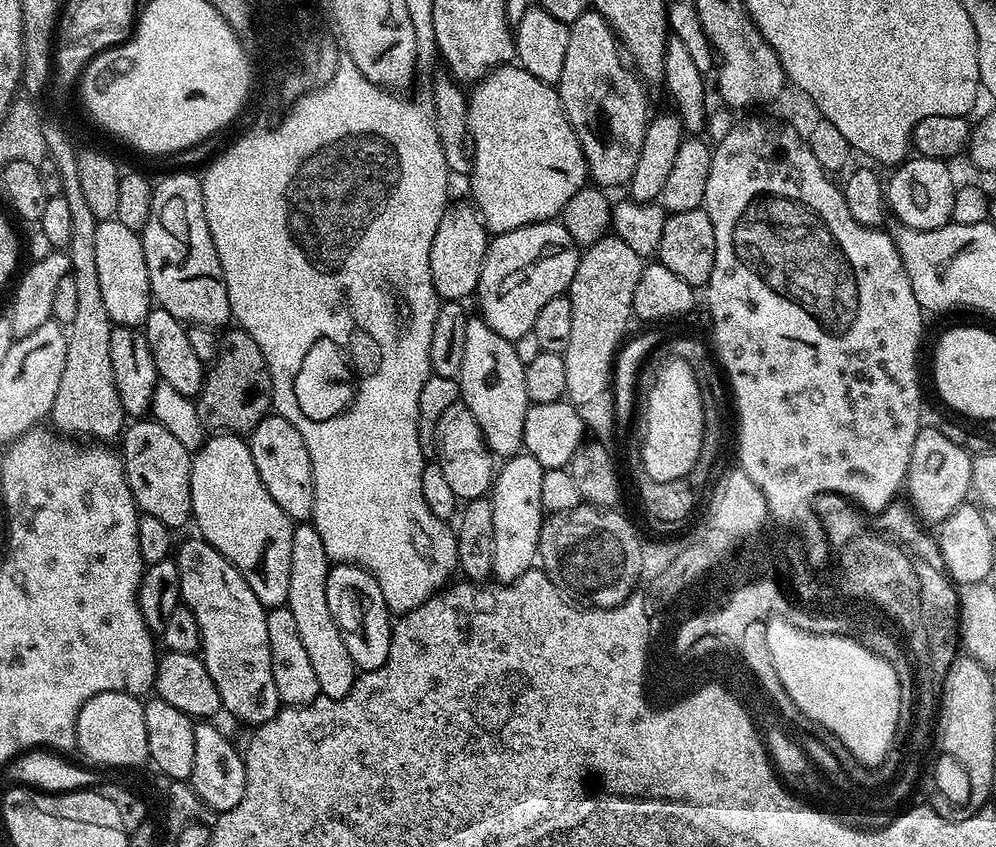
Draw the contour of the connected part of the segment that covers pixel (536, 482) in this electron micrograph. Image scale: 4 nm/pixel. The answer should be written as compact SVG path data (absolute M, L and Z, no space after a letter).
M523 450L515 456L507 457L504 464L495 469L492 487L490 489L490 501L493 510L493 566L491 575L501 584L508 584L517 580L522 574L526 574L528 568L537 563L540 551L540 531L546 519L546 513L542 506L542 478L546 469L528 452Z

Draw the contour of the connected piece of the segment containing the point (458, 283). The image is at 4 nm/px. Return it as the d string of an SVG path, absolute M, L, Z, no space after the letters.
M449 203L442 214L442 222L438 222L438 234L434 234L434 242L430 242L430 278L441 301L467 301L467 296L469 299L475 293L482 274L490 233L479 211L468 204Z

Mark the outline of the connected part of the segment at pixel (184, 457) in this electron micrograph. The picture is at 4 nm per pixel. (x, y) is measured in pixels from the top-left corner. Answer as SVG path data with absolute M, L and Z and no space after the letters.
M136 418L122 433L122 459L126 482L132 491L137 509L150 518L159 518L166 526L179 530L192 520L192 495L190 494L190 470L193 453L166 426L151 418Z

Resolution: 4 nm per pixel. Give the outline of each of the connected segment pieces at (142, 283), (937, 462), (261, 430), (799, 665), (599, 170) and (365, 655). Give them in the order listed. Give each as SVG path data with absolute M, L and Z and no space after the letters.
M115 218L99 221L96 228L95 261L103 305L106 306L113 325L121 328L140 328L154 307L141 233L122 226L122 222Z
M928 426L921 427L918 438L914 438L914 450L910 450L906 496L925 525L939 526L946 518L950 518L950 514L954 514L959 504L969 499L972 490L972 457L971 451L967 452L958 441L951 440L946 433Z
M269 414L247 437L248 449L254 458L254 466L258 466L258 478L270 490L270 498L282 506L282 510L294 522L311 521L314 510L314 482L310 466L310 450L306 450L306 442L302 442L302 434L286 422L286 418Z
M772 624L768 627L767 645L770 648L770 655L773 658L774 669L777 670L778 676L782 680L782 685L786 688L786 693L790 694L790 698L797 703L797 708L800 709L813 725L819 726L835 736L843 749L852 755L853 761L863 766L879 766L887 758L888 754L897 743L896 728L899 725L899 702L900 702L900 686L898 676L895 673L894 666L886 660L886 658L872 651L867 645L860 642L856 636L847 635L820 635L818 633L804 632L802 629L799 632L792 632L791 626L783 624Z
M589 10L581 14L572 21L568 33L570 46L566 46L566 62L562 66L562 78L558 85L560 101L588 163L591 183L605 190L613 190L619 184L620 187L627 185L634 174L634 166L638 166L638 153L642 150L642 138L646 138L646 126L650 119L648 96L643 88L645 85L641 77L626 63L616 33L600 17L599 12Z
M333 563L326 578L326 606L330 606L330 614L357 669L360 672L378 670L390 654L394 623L393 613L386 606L386 598L382 598L382 586L378 586L374 577L356 564Z

